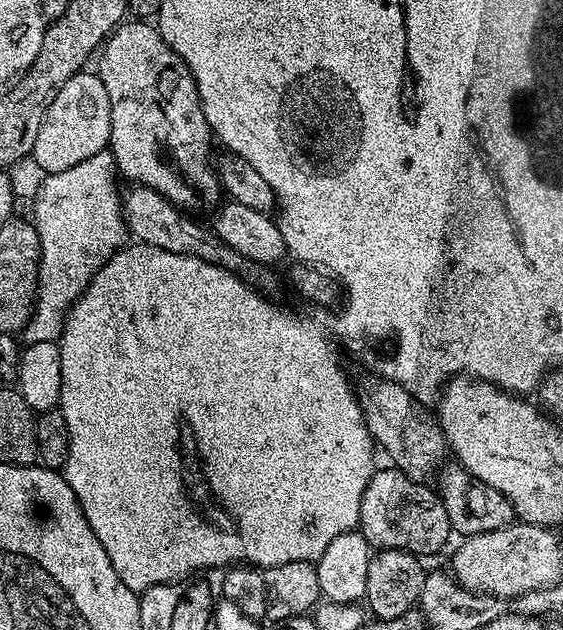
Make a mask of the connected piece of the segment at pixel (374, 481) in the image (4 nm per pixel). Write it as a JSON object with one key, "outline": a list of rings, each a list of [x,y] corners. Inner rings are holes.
{"outline":[[[388,468],[389,470],[374,469],[371,480],[363,492],[363,504],[359,508],[361,517],[359,529],[370,547],[382,550],[406,550],[408,554],[426,556],[441,550],[445,541],[451,538],[447,511],[438,495],[428,490],[428,485],[411,480],[402,470]]]}

